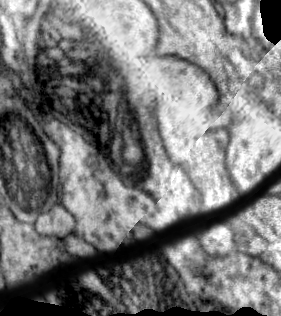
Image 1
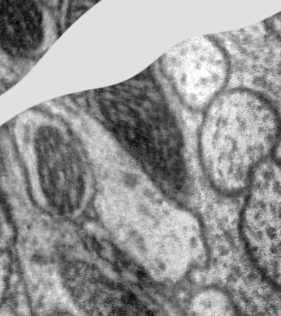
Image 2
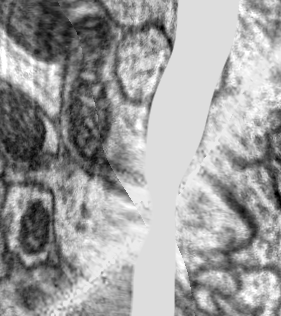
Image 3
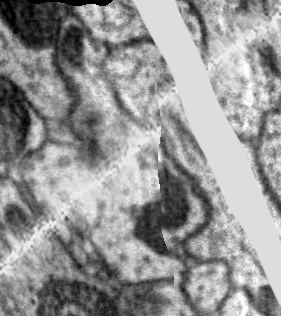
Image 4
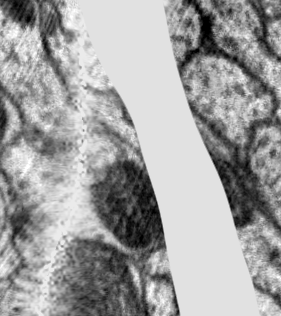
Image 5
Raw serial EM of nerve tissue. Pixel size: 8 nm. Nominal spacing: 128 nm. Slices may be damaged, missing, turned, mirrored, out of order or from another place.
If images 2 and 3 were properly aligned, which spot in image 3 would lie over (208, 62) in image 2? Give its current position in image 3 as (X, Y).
(154, 54)

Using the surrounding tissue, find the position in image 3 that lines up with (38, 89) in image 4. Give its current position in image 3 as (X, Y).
(56, 106)

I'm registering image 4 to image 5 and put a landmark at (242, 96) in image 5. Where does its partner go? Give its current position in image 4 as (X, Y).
(259, 86)

